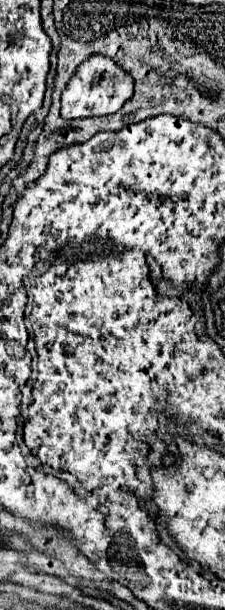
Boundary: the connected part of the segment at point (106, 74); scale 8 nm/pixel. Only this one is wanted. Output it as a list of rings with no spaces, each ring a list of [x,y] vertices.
[[[91,54],[71,76],[63,94],[61,94],[61,116],[65,120],[89,118],[89,116],[109,116],[115,114],[131,96],[135,82],[133,78],[119,68],[111,58],[103,54]]]

